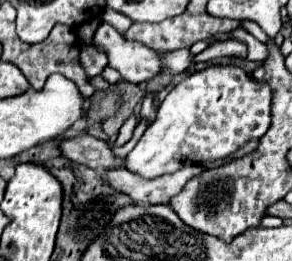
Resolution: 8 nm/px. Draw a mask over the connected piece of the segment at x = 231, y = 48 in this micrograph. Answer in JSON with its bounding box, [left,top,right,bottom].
[195,39,247,61]

